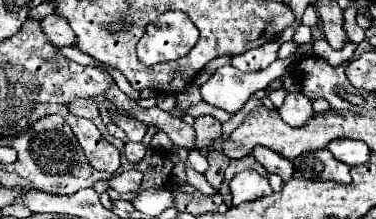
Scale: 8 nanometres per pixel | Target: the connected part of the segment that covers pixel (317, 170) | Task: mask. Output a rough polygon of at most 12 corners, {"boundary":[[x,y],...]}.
{"boundary":[[330,151],[294,159],[294,177],[352,181],[350,167]]}

